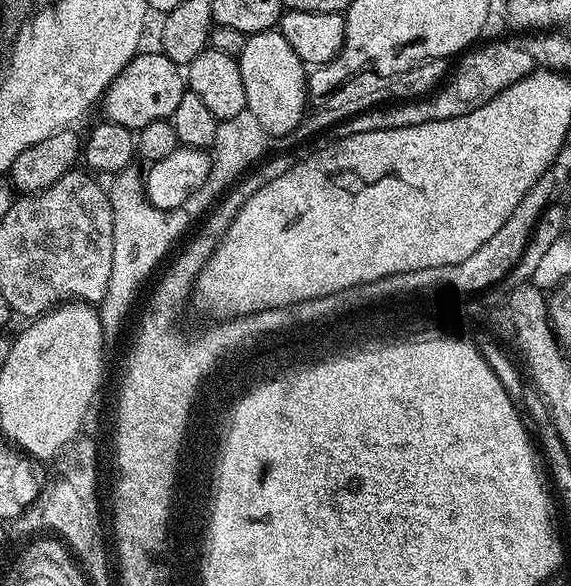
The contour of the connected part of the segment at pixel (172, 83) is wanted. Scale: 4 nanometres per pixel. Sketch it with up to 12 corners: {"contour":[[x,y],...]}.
{"contour":[[142,51],[106,88],[105,120],[137,131],[187,91],[179,65]]}

